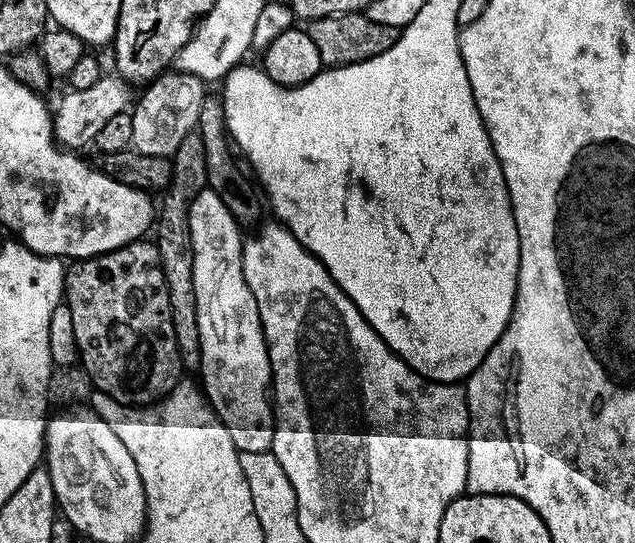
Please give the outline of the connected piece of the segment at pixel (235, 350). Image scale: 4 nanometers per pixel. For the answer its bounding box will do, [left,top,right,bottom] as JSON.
[189,189,275,452]

